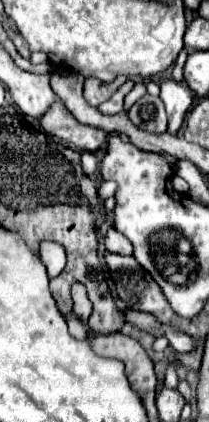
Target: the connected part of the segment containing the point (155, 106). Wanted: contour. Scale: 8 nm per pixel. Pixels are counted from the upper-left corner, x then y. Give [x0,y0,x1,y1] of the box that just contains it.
[128,93,168,133]

